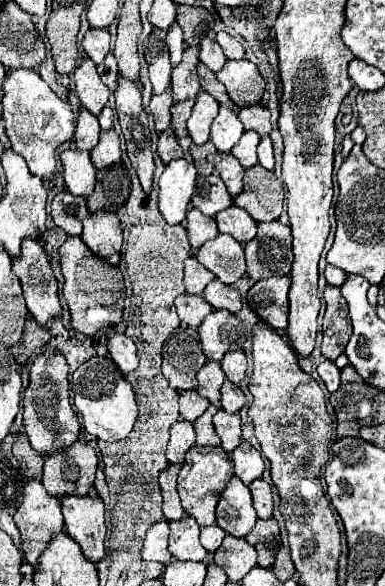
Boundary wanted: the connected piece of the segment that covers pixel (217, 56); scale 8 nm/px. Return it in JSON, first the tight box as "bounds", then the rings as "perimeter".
{"bounds":[200,37,226,73],"perimeter":[[[204,37],[200,43],[200,61],[214,73],[218,73],[222,69],[222,65],[226,63],[226,57],[220,49],[220,45],[216,41],[212,41],[210,37]]]}

